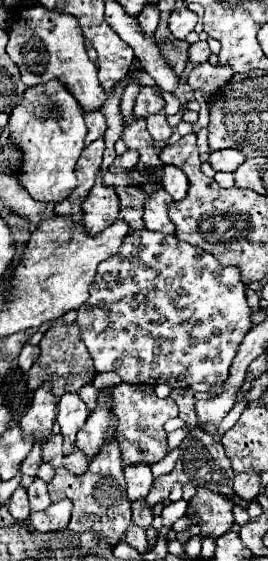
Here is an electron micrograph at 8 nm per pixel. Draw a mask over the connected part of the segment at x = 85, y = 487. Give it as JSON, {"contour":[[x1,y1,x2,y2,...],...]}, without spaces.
{"contour":[[109,441,99,451,99,457,93,457,83,477,75,477,65,469,57,469,53,481,49,483,49,495,53,503,65,497,73,501,73,517,67,527,69,531,73,533,91,531,99,535,103,541,107,541,109,545,115,545,121,539,123,529,127,529,127,525,131,523,131,503,127,501,123,485,125,479,123,479,123,463,119,457,119,447,117,441]]}

